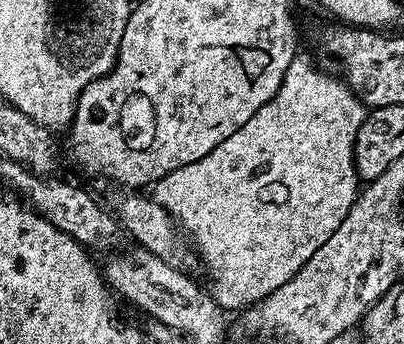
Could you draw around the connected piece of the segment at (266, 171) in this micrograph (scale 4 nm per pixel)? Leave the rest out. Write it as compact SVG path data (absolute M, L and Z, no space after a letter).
M298 56L293 59L291 68L287 68L283 84L279 84L279 92L275 92L275 96L267 100L267 104L263 104L263 108L259 108L259 112L255 112L255 116L251 116L251 120L247 120L243 128L231 132L231 136L227 136L223 144L211 148L211 152L207 152L203 160L195 160L195 164L183 164L183 168L175 168L175 172L163 176L163 180L159 180L152 187L152 198L173 217L174 222L186 235L193 234L191 245L200 265L202 267L205 265L205 270L209 273L209 282L207 281L209 295L221 305L222 310L244 311L264 300L271 292L275 292L275 288L287 284L287 280L291 280L291 276L295 276L295 272L299 272L299 268L303 268L303 264L307 264L307 260L311 260L311 256L315 256L315 252L319 252L319 248L323 248L323 244L331 240L331 232L335 232L335 228L343 224L347 212L351 212L351 204L359 193L359 179L353 163L353 145L356 142L356 133L359 132L366 115L365 103L357 99L356 93L340 77L332 78L331 75L316 70L304 56Z

